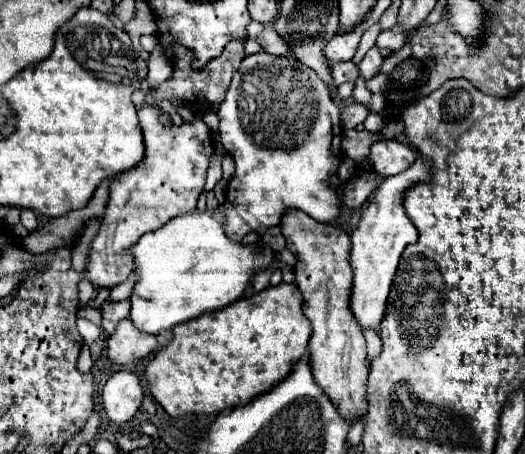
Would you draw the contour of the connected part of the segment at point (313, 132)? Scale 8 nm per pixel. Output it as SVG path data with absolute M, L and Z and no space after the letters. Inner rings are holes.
M267 52L243 58L217 114L221 142L237 164L237 172L233 180L229 180L223 204L227 218L225 232L231 240L239 242L247 232L263 236L267 228L279 226L285 212L293 208L303 210L323 224L333 222L341 214L337 186L329 182L329 176L337 174L343 156L341 152L333 152L333 140L341 134L339 108L331 100L327 84L309 66L303 66L295 58L271 56Z

